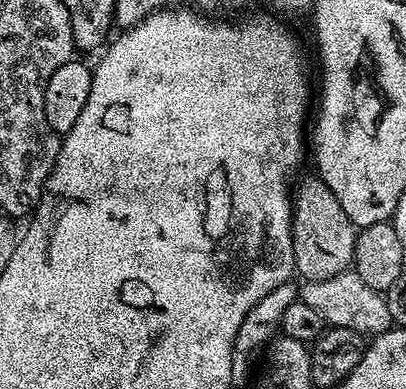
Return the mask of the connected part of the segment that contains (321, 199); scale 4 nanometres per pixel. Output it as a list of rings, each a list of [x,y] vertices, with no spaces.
[[[318,175],[311,176],[298,181],[292,193],[292,254],[295,272],[301,274],[305,282],[321,282],[351,266],[358,231],[325,181]]]

